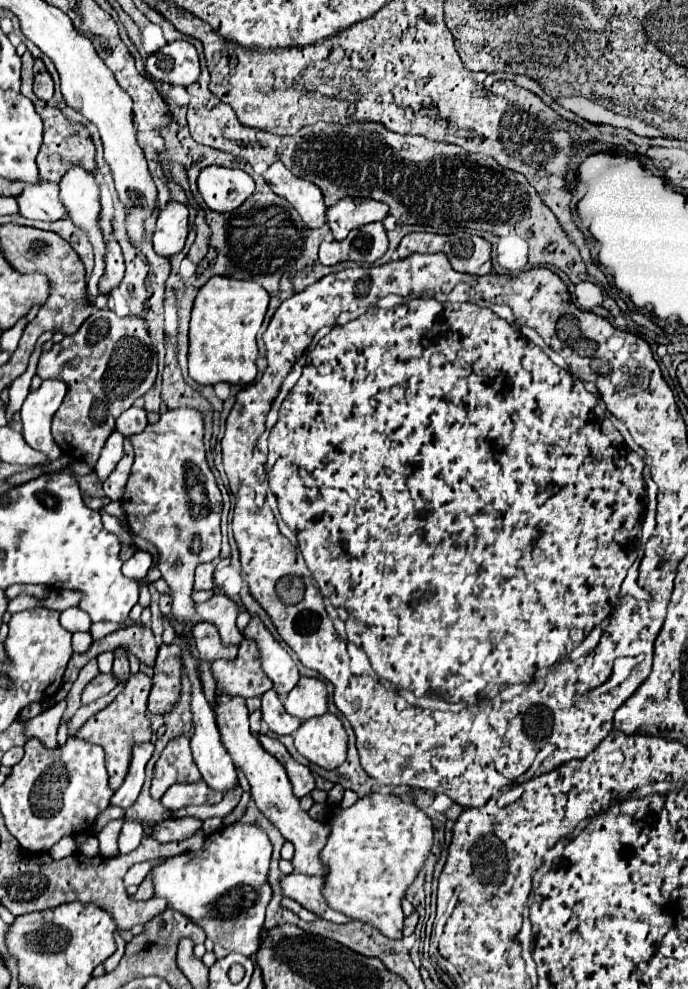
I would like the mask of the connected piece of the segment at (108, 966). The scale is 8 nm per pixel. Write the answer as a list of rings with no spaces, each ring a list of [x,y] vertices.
[[[117,931],[114,933],[114,937],[115,937],[117,949],[115,953],[103,963],[105,971],[107,973],[112,972],[118,966],[125,952],[126,943],[121,938],[121,936],[119,936]]]

